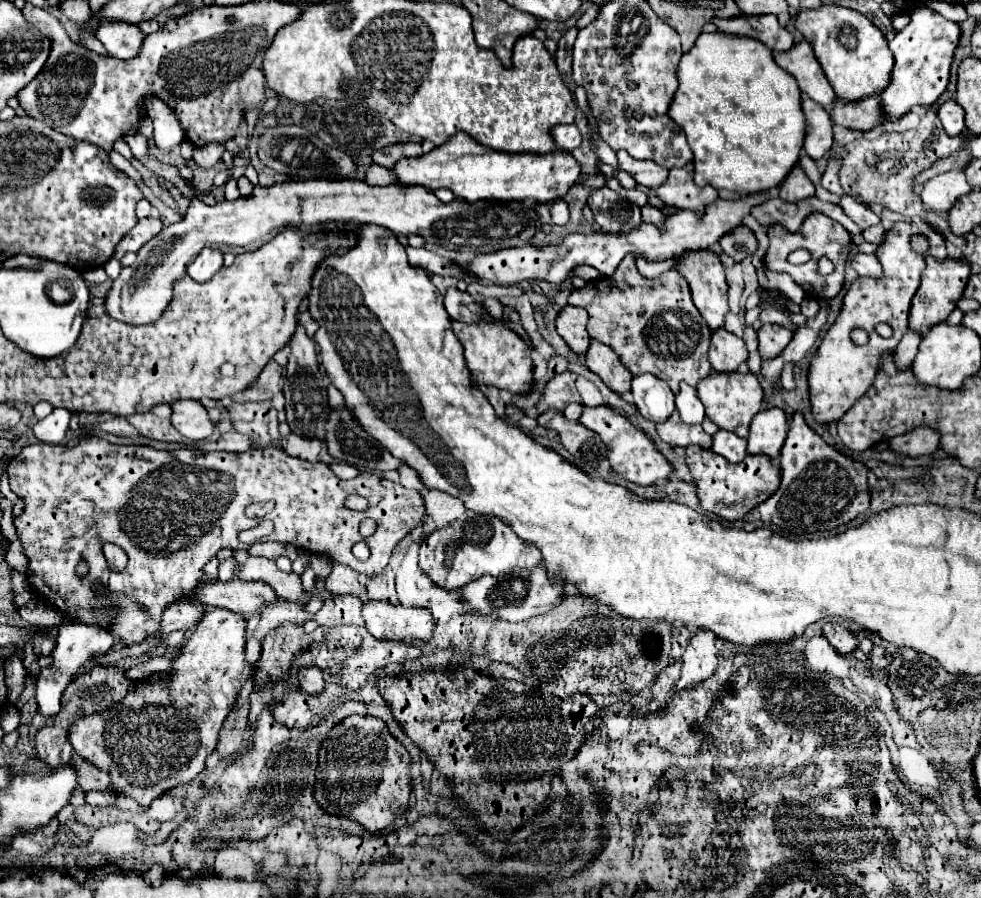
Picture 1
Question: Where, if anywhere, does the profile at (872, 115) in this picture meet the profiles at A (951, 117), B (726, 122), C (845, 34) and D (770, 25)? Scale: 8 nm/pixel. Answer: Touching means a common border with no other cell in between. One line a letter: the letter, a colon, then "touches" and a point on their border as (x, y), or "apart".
A: apart
B: apart
C: touches (857, 100)
D: apart

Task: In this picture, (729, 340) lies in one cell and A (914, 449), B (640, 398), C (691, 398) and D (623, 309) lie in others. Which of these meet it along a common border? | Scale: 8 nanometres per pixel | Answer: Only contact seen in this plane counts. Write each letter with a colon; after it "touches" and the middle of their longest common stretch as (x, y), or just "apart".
A: apart
B: apart
C: apart
D: touches (708, 352)

